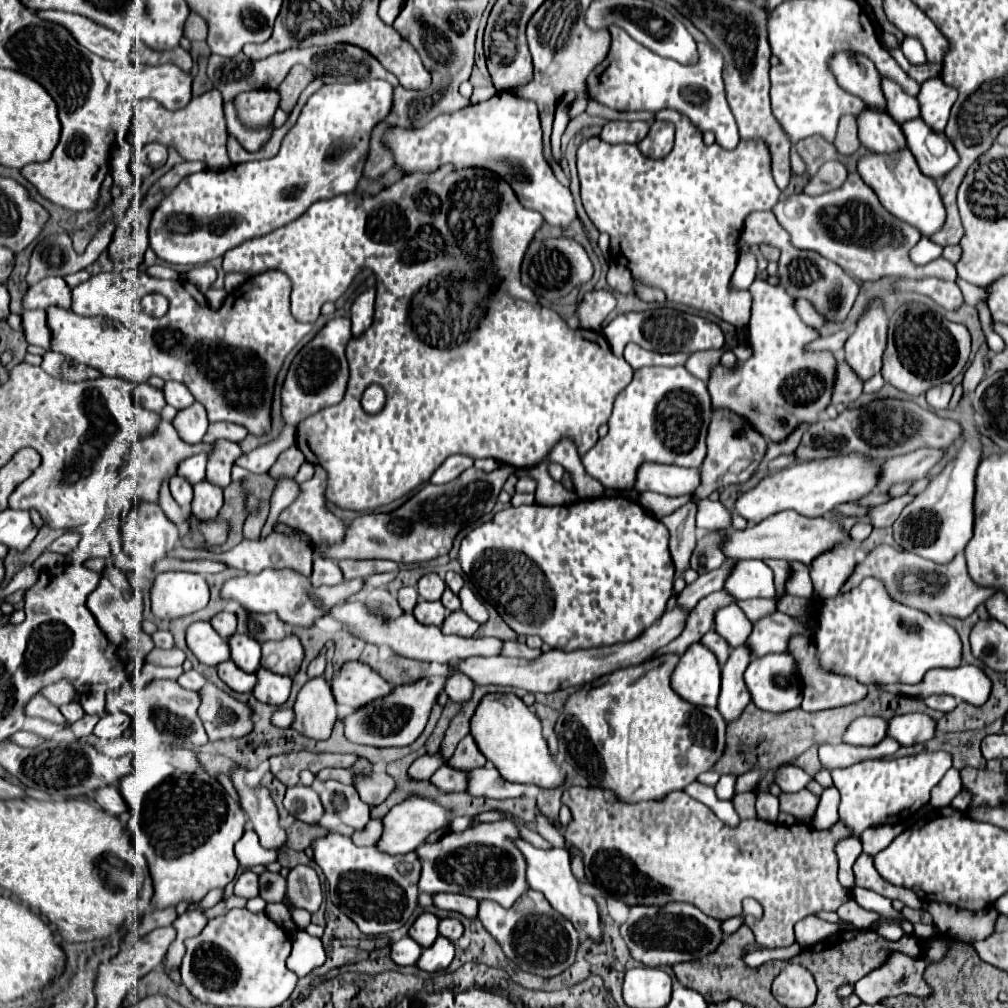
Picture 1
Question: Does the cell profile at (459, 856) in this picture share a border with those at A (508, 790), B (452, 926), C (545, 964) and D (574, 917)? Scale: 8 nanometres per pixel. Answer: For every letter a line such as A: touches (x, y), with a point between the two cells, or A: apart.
A: apart
B: apart
C: touches (501, 905)
D: touches (525, 861)

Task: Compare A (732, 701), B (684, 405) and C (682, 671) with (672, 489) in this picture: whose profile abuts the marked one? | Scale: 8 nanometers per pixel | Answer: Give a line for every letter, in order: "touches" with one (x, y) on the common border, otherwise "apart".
A: apart
B: touches (660, 463)
C: apart

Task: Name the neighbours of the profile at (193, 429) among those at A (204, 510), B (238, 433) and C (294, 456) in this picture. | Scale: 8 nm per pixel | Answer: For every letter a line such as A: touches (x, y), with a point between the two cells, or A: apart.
A: apart
B: touches (204, 432)
C: apart

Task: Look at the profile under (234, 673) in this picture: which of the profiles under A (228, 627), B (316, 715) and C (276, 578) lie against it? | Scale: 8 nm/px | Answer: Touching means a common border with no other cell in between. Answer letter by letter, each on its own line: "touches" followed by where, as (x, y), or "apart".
A: apart
B: apart
C: apart

